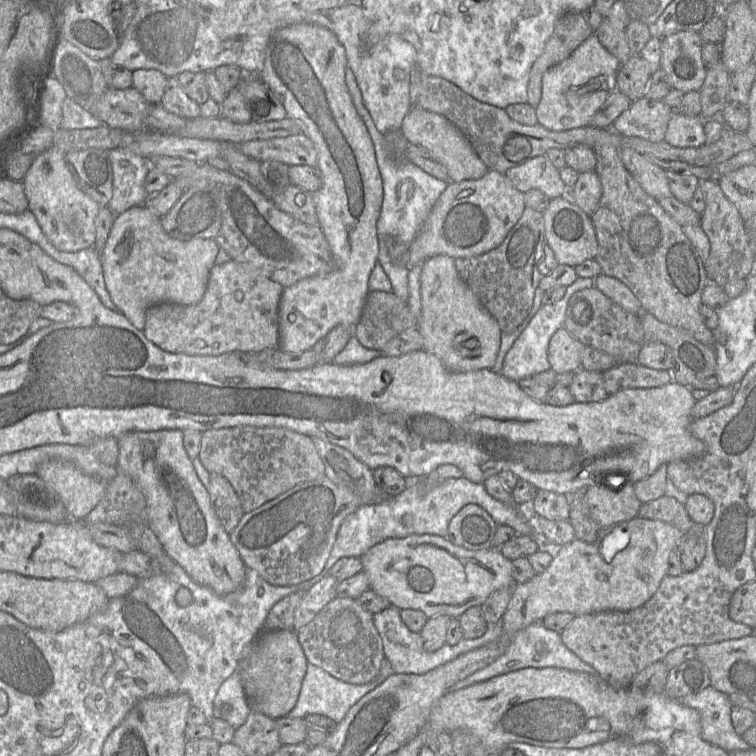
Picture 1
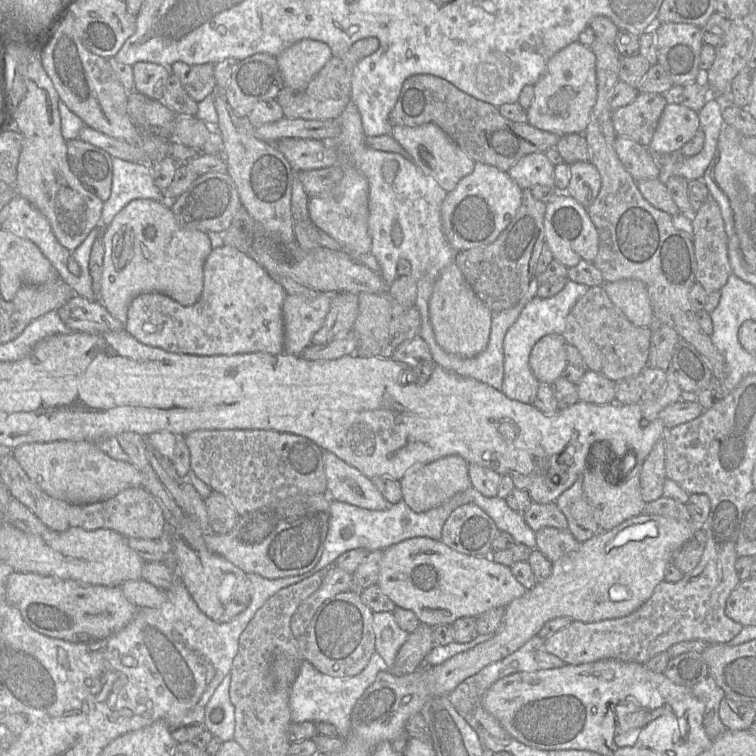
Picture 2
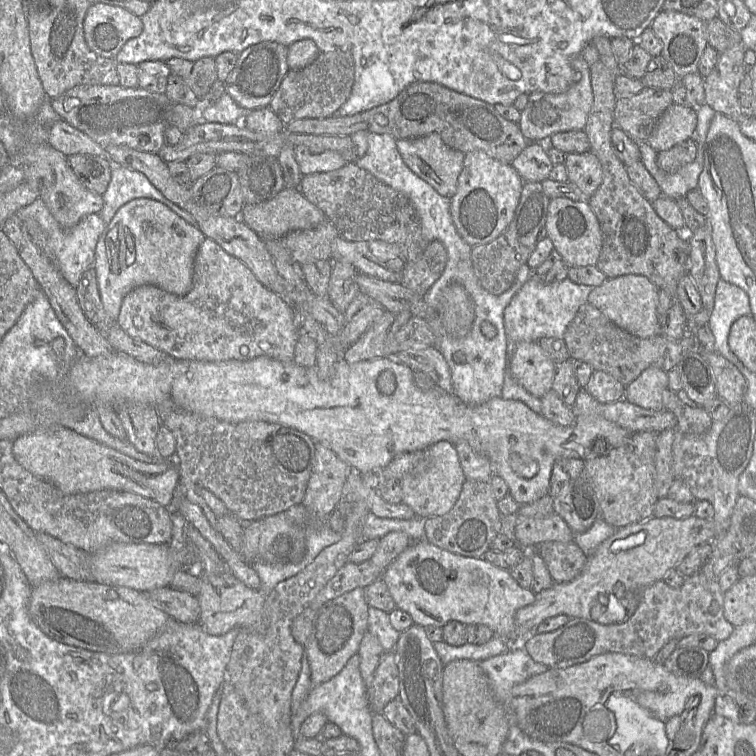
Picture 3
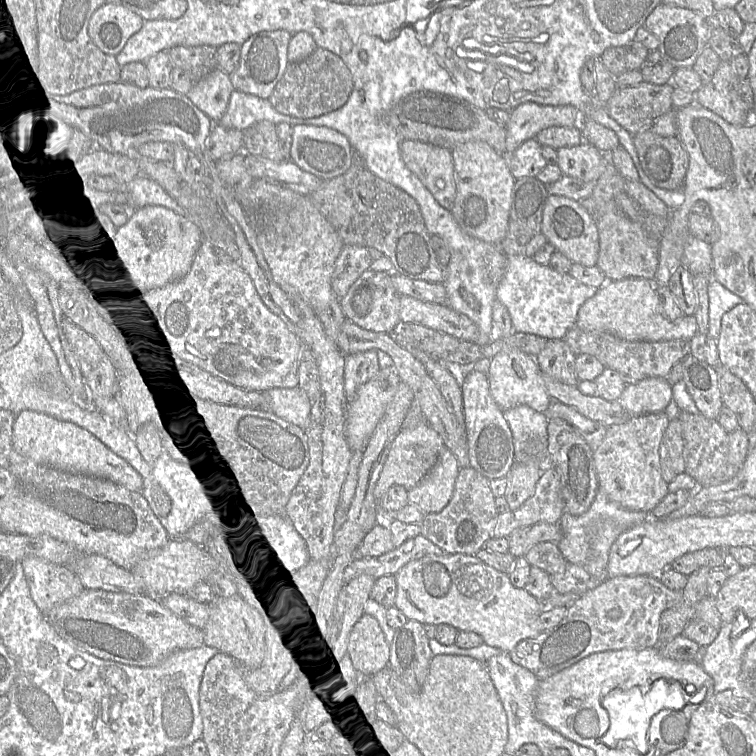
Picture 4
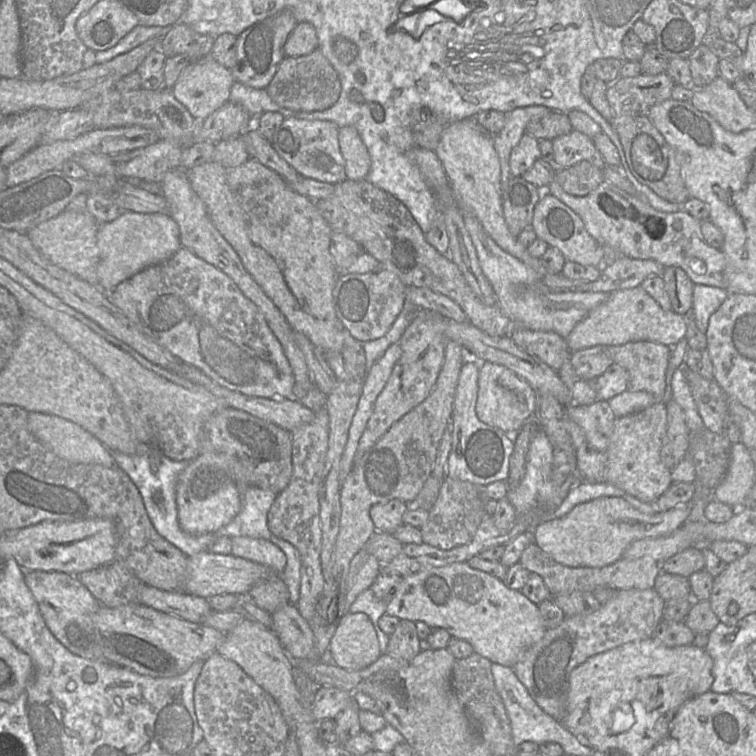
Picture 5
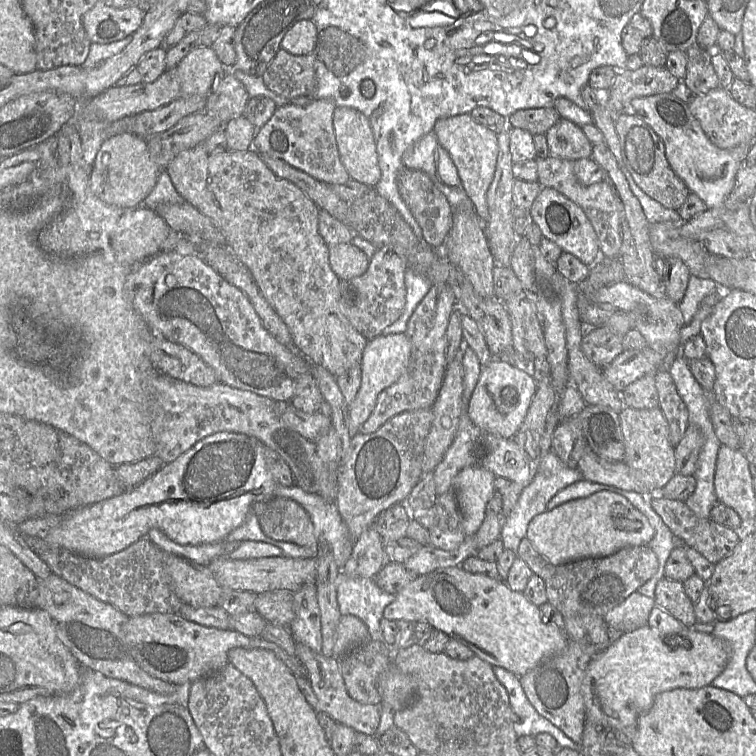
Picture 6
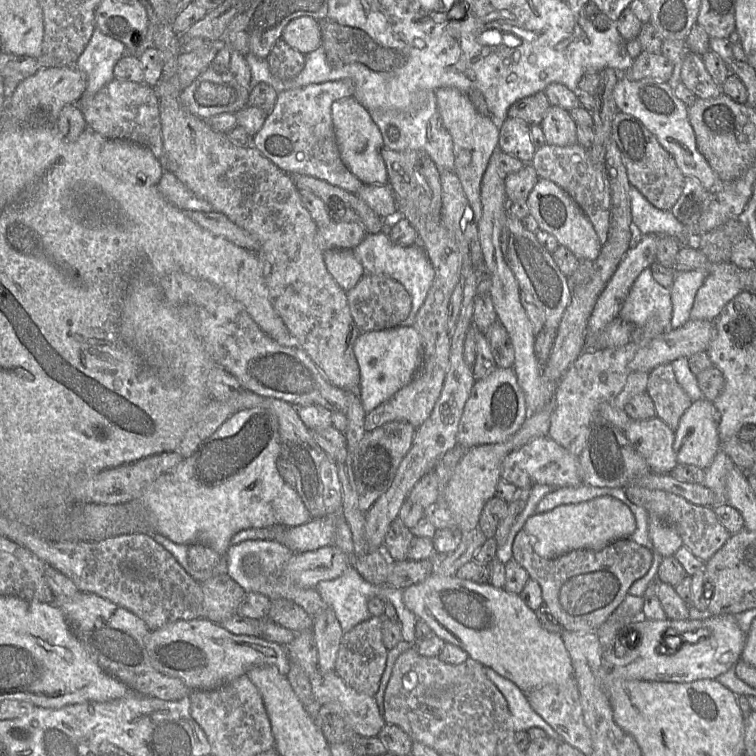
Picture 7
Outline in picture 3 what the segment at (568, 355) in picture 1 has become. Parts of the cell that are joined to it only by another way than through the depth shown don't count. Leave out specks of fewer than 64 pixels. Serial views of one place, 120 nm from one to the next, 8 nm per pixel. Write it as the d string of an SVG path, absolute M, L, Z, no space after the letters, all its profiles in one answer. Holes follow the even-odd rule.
M520 342L509 356L508 371L527 392L541 398L552 390L555 364L537 342Z

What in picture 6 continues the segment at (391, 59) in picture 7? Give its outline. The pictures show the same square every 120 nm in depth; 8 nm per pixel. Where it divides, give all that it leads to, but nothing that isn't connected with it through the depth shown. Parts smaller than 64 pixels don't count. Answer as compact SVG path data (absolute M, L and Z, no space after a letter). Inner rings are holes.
M335 26L318 32L317 58L336 76L342 77L361 64L368 55L366 44Z

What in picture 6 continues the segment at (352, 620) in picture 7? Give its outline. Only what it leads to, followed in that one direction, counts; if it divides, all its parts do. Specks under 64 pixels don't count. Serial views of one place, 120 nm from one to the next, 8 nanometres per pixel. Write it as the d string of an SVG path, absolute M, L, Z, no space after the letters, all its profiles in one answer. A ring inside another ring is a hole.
M343 570L337 578L337 602L341 615L354 615L361 619L368 628L372 640L385 642L380 620L386 606L394 602L393 594L387 593L377 586L374 578L349 577Z

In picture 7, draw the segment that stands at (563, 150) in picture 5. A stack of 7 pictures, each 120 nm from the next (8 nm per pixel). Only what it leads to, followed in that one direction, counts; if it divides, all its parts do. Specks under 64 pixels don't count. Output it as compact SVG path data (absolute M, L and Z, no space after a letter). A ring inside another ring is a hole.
M550 106L541 122L546 144L560 147L578 143L576 128L570 113L557 106Z

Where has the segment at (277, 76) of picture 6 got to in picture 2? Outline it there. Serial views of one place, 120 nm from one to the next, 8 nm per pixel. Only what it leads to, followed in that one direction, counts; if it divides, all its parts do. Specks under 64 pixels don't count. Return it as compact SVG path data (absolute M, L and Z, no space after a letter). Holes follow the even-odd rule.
M365 38L355 42L341 56L333 56L310 81L303 91L294 91L283 86L276 100L283 110L285 118L328 120L338 119L350 102L352 74L356 64L364 57L374 53L378 48L376 38Z

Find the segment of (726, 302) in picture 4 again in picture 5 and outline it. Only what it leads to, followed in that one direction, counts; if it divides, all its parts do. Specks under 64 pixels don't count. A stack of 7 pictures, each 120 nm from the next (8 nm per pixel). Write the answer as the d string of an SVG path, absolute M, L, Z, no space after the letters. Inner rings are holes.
M694 284L692 314L701 333L706 336L711 315L718 310L730 293L726 289Z

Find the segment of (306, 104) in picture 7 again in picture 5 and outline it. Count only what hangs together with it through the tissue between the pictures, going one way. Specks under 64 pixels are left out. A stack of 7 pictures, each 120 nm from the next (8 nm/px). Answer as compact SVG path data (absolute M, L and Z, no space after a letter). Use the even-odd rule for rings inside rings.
M284 118L275 131L271 145L303 177L337 184L345 180L345 160L339 146L339 128L331 121Z

